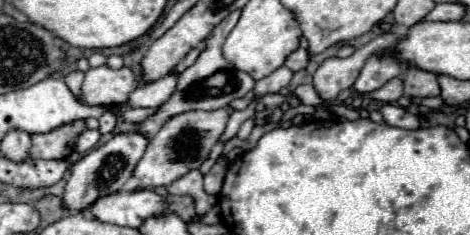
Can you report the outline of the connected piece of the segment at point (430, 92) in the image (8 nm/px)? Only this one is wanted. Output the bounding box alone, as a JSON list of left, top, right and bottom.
[405,68,441,98]

